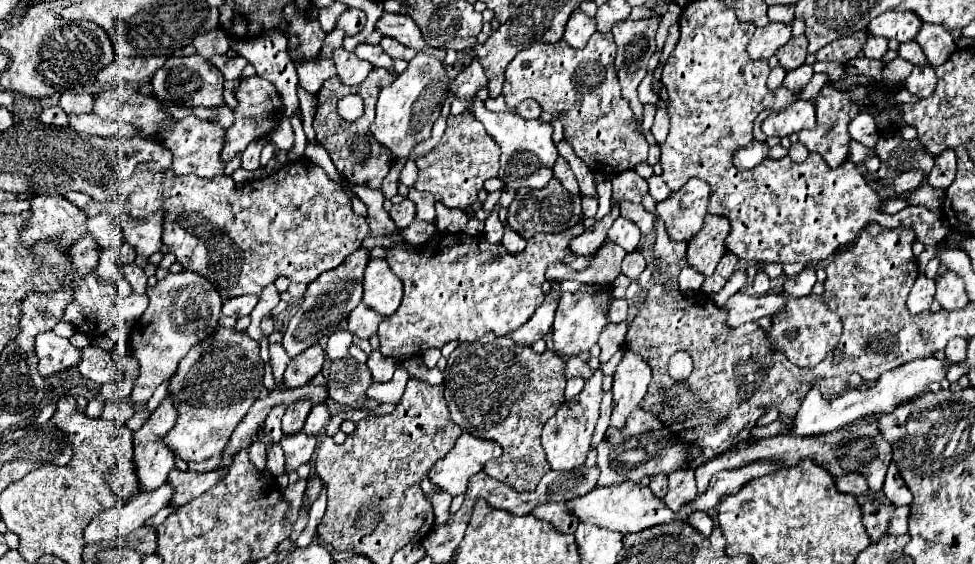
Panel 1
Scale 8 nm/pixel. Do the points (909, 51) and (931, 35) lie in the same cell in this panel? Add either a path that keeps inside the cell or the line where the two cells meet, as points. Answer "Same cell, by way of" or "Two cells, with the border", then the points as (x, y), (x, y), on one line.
Two cells, with the border (916, 39), (916, 42), (918, 42), (920, 48), (924, 51), (925, 57), (928, 59), (929, 63)

